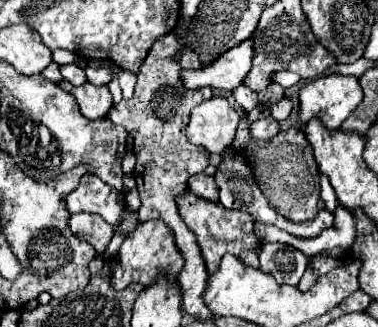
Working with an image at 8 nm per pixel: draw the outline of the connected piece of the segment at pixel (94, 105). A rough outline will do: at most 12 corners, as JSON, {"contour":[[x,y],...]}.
{"contour":[[61,81],[87,119],[101,119],[113,105],[107,87]]}

